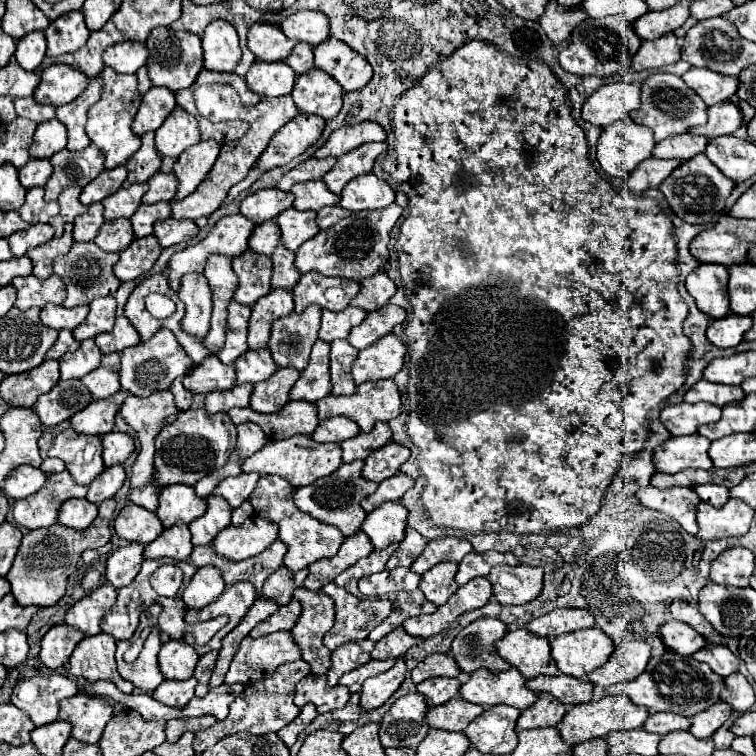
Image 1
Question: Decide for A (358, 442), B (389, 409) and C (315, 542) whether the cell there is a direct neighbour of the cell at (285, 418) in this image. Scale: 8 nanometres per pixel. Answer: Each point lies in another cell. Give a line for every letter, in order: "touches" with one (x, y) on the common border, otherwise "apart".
A: apart
B: touches (317, 411)
C: apart

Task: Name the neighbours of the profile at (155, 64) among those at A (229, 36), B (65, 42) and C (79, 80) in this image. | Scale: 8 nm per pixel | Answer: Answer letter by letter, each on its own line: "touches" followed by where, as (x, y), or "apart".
A: touches (202, 51)
B: apart
C: apart

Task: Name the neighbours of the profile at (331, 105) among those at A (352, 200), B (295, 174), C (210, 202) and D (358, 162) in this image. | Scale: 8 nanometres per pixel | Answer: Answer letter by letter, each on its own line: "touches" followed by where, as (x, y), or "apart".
A: apart
B: apart
C: touches (294, 103)
D: apart

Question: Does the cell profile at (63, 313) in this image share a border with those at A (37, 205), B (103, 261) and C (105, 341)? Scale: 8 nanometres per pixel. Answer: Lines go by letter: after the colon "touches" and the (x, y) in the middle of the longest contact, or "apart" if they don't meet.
A: apart
B: touches (74, 306)
C: apart

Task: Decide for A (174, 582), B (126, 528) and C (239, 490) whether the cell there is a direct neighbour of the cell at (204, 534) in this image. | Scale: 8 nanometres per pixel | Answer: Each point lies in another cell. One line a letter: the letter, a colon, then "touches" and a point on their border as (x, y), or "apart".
A: apart
B: apart
C: touches (224, 498)

